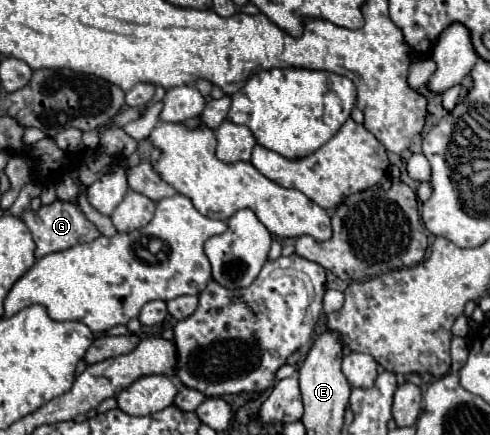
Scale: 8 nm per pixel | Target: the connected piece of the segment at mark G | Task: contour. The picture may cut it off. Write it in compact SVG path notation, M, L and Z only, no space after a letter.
M55 201L53 205L47 205L47 207L41 207L39 211L25 211L23 217L25 225L29 227L33 239L35 239L35 257L41 259L49 253L55 253L55 251L63 251L63 249L69 249L73 245L79 245L79 243L87 243L87 241L93 241L95 237L99 237L101 233L97 231L97 227L85 219L83 211L79 209L79 205L75 203L61 203L61 201Z

